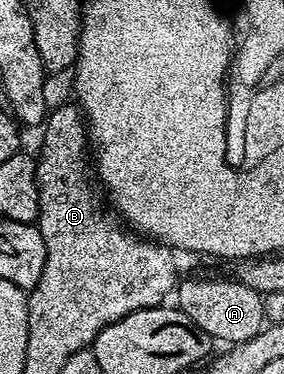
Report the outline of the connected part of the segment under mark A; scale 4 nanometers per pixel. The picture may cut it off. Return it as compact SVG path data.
M236 278L230 280L186 280L183 279L176 288L176 306L200 330L204 330L216 342L222 340L226 346L243 344L248 338L256 338L266 327L268 321L262 305L262 293L244 286Z

